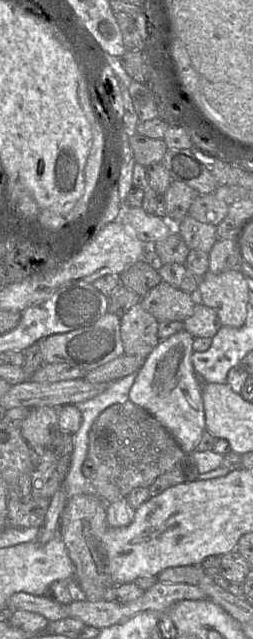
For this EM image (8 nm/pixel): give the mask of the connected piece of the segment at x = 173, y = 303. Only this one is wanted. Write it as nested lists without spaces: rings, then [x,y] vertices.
[[[162,280],[142,297],[140,303],[159,322],[184,321],[193,315],[197,299],[195,295]]]

